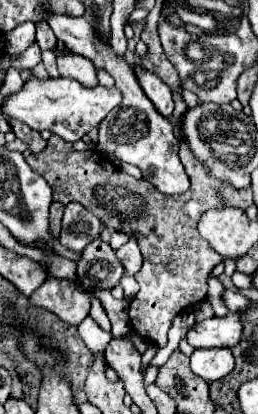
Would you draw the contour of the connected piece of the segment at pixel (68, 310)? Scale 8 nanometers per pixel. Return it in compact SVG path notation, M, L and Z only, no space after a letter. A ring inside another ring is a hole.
M48 278L32 296L30 302L50 310L66 324L78 326L90 312L90 296L78 290L68 278Z

